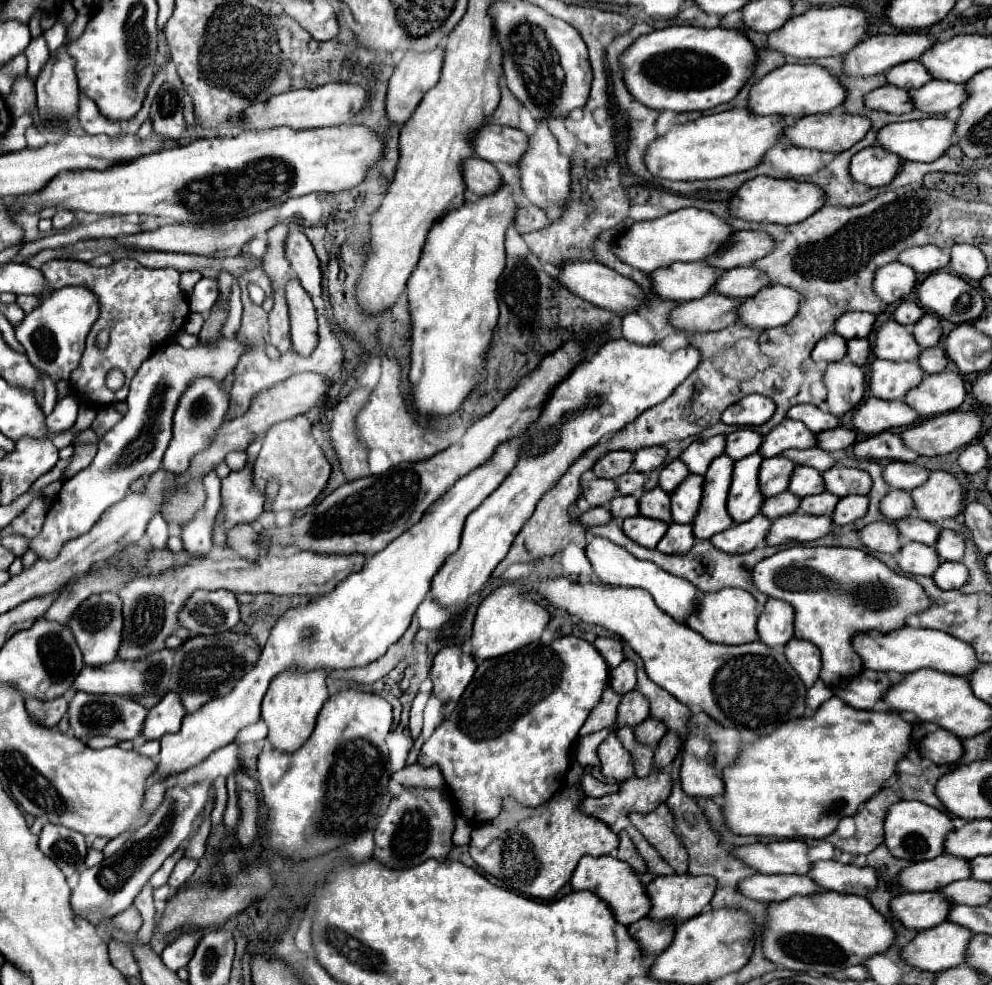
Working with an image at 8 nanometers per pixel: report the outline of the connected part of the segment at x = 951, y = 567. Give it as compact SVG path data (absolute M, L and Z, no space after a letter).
M942 563L934 573L934 581L940 589L960 589L968 579L970 573L964 563Z

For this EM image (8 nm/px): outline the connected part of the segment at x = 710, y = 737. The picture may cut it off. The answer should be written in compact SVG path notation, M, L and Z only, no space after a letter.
M692 713L690 733L684 745L686 747L682 755L680 781L682 781L682 789L686 791L686 795L696 797L696 799L700 797L714 799L716 795L722 795L724 793L722 771L730 767L740 755L740 747L742 747L740 733L732 727L722 727L720 723L714 723L714 719L710 719L706 713Z

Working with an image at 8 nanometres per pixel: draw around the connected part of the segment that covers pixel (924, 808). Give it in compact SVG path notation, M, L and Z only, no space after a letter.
M900 801L890 807L886 821L884 821L884 843L888 851L898 857L912 863L934 859L936 855L944 853L944 841L946 835L952 831L952 821L948 815L938 813L938 809L922 803L922 801Z

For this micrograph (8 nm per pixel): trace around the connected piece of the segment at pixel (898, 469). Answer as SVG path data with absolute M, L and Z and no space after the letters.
M890 461L884 467L884 479L890 487L920 487L928 477L930 471L926 467L920 467L918 463Z

